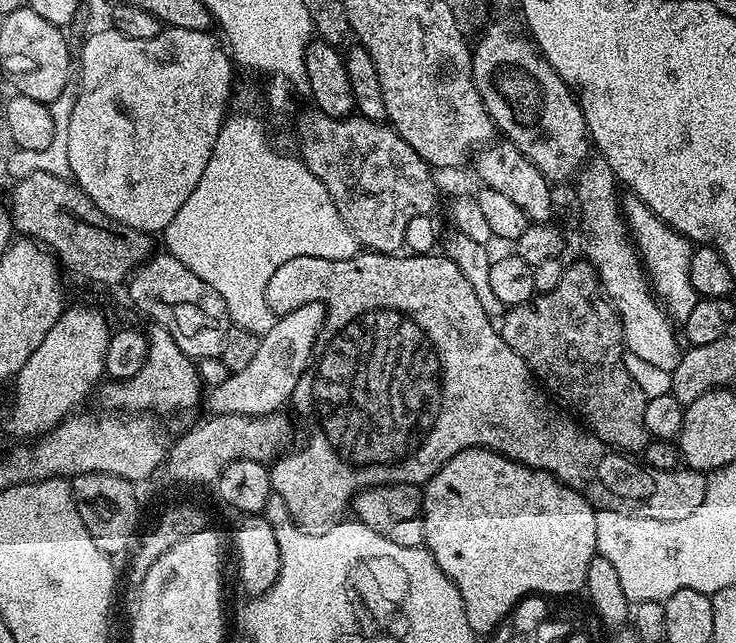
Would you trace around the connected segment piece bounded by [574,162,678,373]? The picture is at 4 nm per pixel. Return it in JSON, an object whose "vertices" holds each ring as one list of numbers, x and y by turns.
{"vertices":[[603,162,595,163,589,163,579,173,574,184,578,202,581,206,582,235,584,234,585,238,588,239,589,244,588,253,586,253,587,259,596,267,596,275,600,277,601,289,606,293,617,314,620,315,620,325,624,331,625,349,638,354,643,361,650,362,651,365,658,366,659,369,671,373,676,369,678,363,678,357,676,357,677,329,676,332,672,329,674,327,673,319,664,310,661,301,654,295,636,246,630,239,628,226,621,215,621,197,618,195,618,191,616,192,616,188,618,189,616,175,608,169,607,164]]}

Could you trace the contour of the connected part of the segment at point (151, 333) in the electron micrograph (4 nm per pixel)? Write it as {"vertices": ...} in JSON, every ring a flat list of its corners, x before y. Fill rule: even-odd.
{"vertices":[[152,324,147,329,148,352,142,362,142,370,129,380,117,380,103,385,104,400,109,409,123,410,128,414,157,414,156,412,184,412,196,403,201,403,202,385,196,369,197,361,182,350,178,350,178,342,162,330,162,326]]}

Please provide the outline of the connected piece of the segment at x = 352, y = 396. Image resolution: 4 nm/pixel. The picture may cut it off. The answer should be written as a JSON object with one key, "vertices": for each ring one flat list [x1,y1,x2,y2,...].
{"vertices":[[360,250,349,260,299,256,282,262,282,266,278,266,278,270,274,270,274,274,270,274,270,285,278,286,278,284,301,284,304,288,313,288,321,296,317,297,326,305,324,321,316,335,308,369,298,378,298,386,294,386,290,397,290,408,296,411,295,419,298,424,298,419,300,419,300,424,304,427,304,444,298,445,289,456,277,455,270,464,271,491,282,498,290,518,301,532,329,532,333,526,345,519,353,496,361,488,373,488,383,484,419,484,421,486,427,484,428,479,435,472,442,470,442,466,446,466,446,462,450,462,450,458,454,458,454,454,467,448,489,448,490,451,501,452,503,456,516,460,519,464,548,472,551,476,557,476,567,488,573,488,578,494,582,494,582,498,586,498,597,509,609,508,634,516,656,516,659,513,659,508,664,511,661,513,676,514,687,509,689,505,695,506,704,501,704,491,708,488,708,476,705,473,696,472,687,466,667,472,666,470,654,470,640,462,635,464,632,461,635,459,631,455,608,447,593,432,588,431,583,423,577,422,571,415,561,411,559,407,552,408,553,401,546,395,545,389,534,379,532,371,528,369,528,363,517,352,510,350,510,346,506,346,494,320,482,310,473,287,466,282,462,271,447,255,389,254]]}

